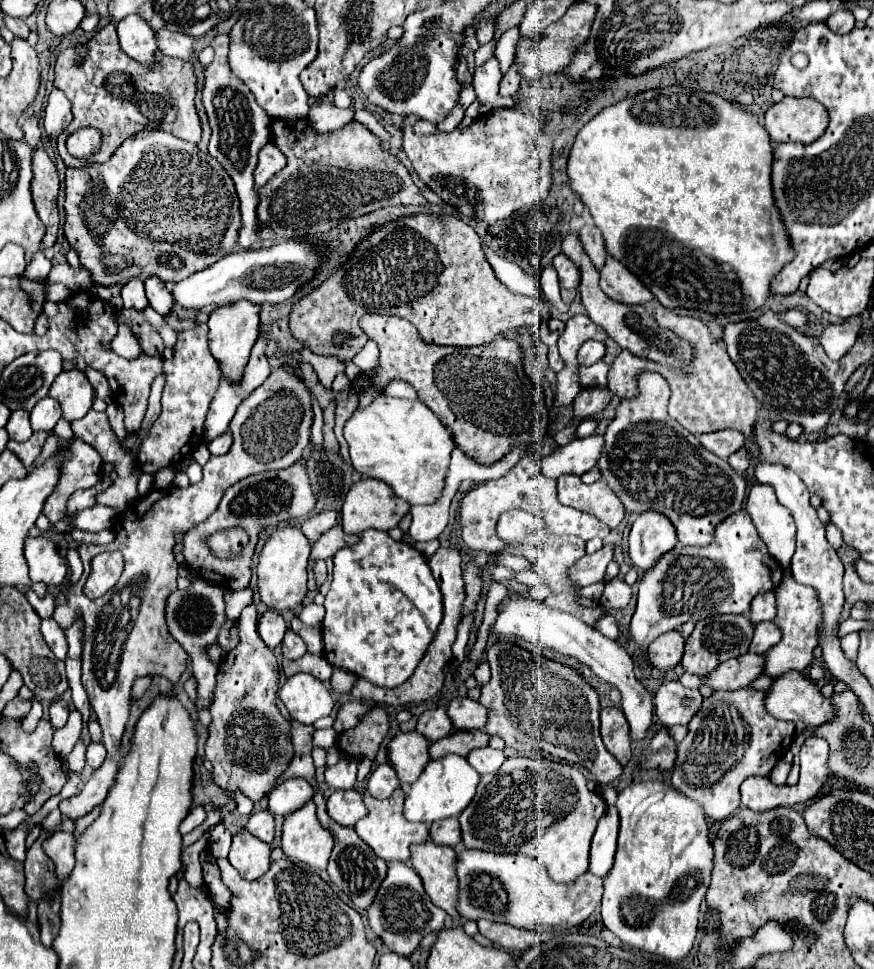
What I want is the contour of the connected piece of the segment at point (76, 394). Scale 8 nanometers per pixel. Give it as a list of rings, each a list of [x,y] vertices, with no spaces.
[[[72,368],[58,374],[50,388],[50,396],[60,402],[62,418],[72,422],[92,408],[96,392],[88,382],[86,374],[78,368]]]

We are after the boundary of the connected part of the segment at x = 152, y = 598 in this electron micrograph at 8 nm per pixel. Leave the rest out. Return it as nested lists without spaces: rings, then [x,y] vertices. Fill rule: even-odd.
[[[276,368],[270,372],[266,382],[258,386],[238,406],[230,432],[234,438],[232,448],[224,456],[210,456],[204,466],[204,478],[188,488],[170,486],[166,490],[152,490],[138,496],[136,502],[118,516],[114,524],[116,538],[104,546],[78,546],[84,574],[68,590],[68,604],[58,606],[54,620],[66,630],[72,626],[74,616],[80,614],[84,620],[84,652],[82,652],[82,684],[88,692],[90,706],[94,708],[102,726],[102,744],[108,750],[104,764],[92,772],[82,790],[60,802],[60,810],[70,820],[88,814],[96,804],[104,802],[108,790],[116,780],[116,772],[122,760],[120,740],[130,712],[130,690],[136,678],[148,674],[162,674],[173,684],[186,670],[184,648],[168,634],[164,606],[166,598],[176,592],[178,562],[174,560],[176,534],[186,534],[196,524],[204,522],[222,500],[222,494],[246,476],[260,474],[266,470],[282,470],[300,458],[300,452],[310,442],[312,404],[308,386],[292,374],[292,370]],[[106,550],[120,550],[124,554],[124,572],[118,588],[106,592],[102,598],[90,600],[84,594],[84,584],[90,576],[90,562],[96,554]]]

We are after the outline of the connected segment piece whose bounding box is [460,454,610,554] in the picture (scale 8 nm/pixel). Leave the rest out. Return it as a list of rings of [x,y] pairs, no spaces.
[[[528,454],[524,456],[512,472],[498,480],[490,480],[484,484],[476,484],[470,492],[460,502],[460,524],[462,524],[462,540],[472,548],[472,550],[482,550],[486,554],[496,554],[506,548],[506,542],[496,536],[496,522],[498,518],[508,512],[508,510],[524,510],[530,514],[538,514],[546,530],[558,536],[574,534],[580,536],[582,540],[590,540],[594,536],[606,538],[608,536],[608,526],[600,524],[592,514],[584,514],[576,508],[564,506],[558,500],[558,490],[556,490],[556,480],[542,476],[540,472],[540,456],[538,454]]]

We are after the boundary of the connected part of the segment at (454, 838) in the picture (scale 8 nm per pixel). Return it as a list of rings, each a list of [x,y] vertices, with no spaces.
[[[448,818],[448,820],[436,820],[430,826],[430,838],[434,844],[444,844],[444,846],[456,846],[462,842],[460,836],[460,824],[456,818]]]

